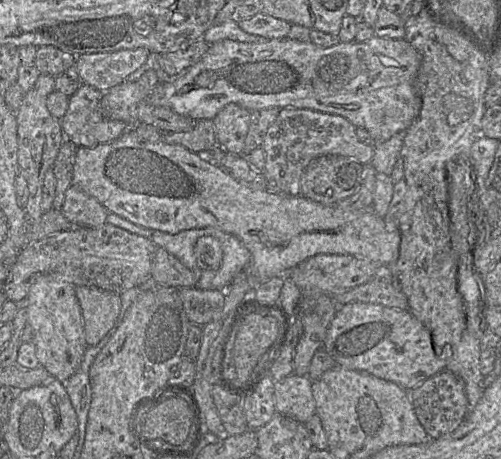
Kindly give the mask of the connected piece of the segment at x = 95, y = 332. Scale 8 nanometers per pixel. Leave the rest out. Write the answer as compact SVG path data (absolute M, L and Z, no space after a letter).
M76 286L87 347L97 345L115 324L119 315L120 295L96 286Z

